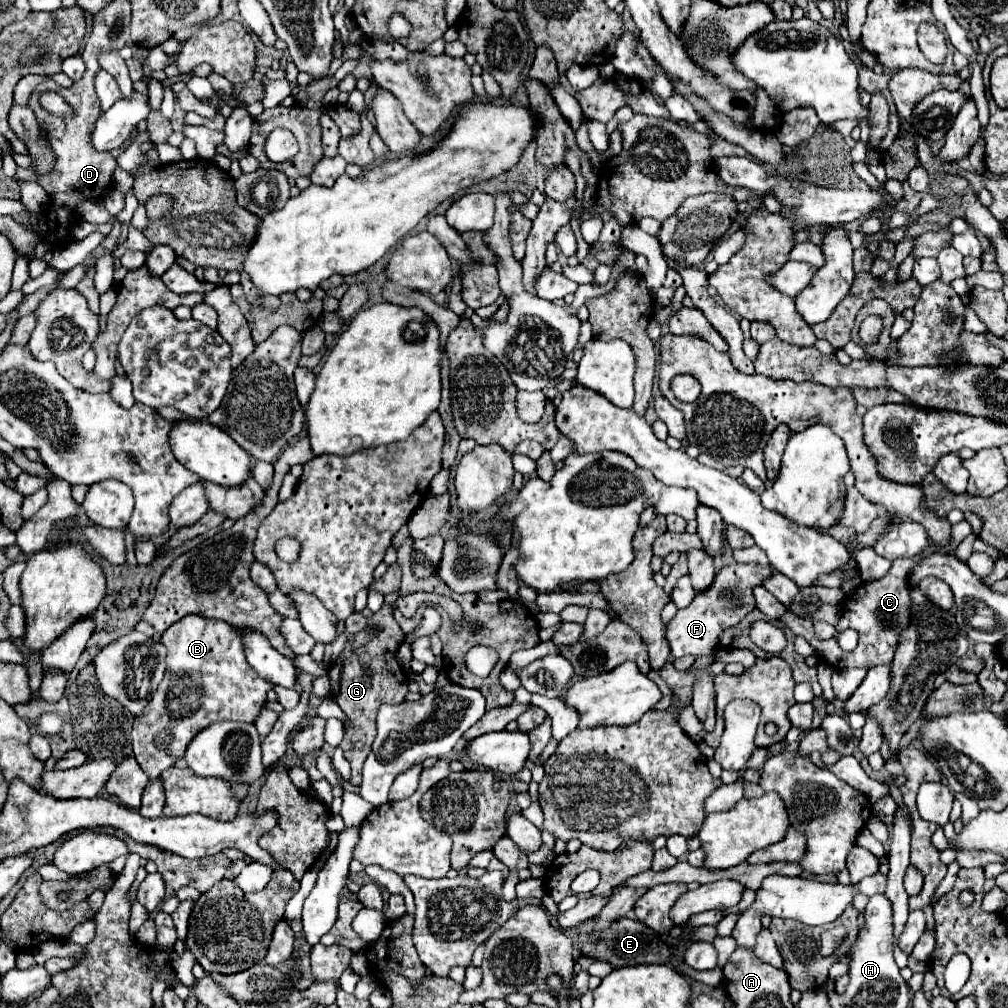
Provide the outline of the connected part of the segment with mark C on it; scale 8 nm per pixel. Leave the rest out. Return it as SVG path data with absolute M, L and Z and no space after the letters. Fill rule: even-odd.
M924 550L922 555L916 555L912 559L896 559L892 563L892 569L882 579L864 583L850 597L846 597L842 617L840 617L840 623L836 625L836 629L842 631L846 627L852 627L852 629L858 631L858 635L860 635L858 647L854 651L850 651L850 653L842 651L840 645L836 643L836 639L828 639L828 641L816 639L816 635L812 631L812 623L808 623L808 619L796 617L794 613L786 611L780 617L780 621L788 629L792 629L794 635L804 637L814 647L816 655L822 661L826 661L828 665L834 665L834 667L876 667L876 665L890 663L890 659L894 659L894 647L898 647L898 635L902 633L902 629L906 629L910 625L908 571L910 571L912 563L918 563L926 555L929 555L929 550Z

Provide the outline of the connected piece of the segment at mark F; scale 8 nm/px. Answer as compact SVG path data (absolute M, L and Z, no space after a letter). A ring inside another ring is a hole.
M732 563L722 567L710 589L696 593L690 607L680 609L676 617L666 623L666 639L672 651L672 657L684 657L684 655L714 655L718 645L718 635L722 631L738 625L752 609L754 609L754 595L752 589L762 583L764 575L770 575L772 567L762 567L756 563Z

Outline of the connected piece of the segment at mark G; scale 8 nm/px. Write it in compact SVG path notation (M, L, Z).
M384 603L382 609L378 613L374 613L370 619L364 619L362 613L352 613L346 619L346 629L350 633L348 639L352 639L352 635L356 631L362 631L368 625L380 625L382 629L368 645L360 647L356 653L350 651L350 643L348 643L346 649L342 651L342 655L328 669L330 683L332 683L332 695L334 695L336 703L340 705L340 709L348 715L348 723L344 725L342 749L344 749L344 757L350 761L350 767L352 767L352 775L350 775L352 785L358 785L362 781L360 771L362 771L362 765L374 743L378 707L382 703L402 703L408 693L406 671L400 667L400 663L396 659L396 651L404 641L404 633L398 627L398 623L394 621L392 611L394 611L394 605Z

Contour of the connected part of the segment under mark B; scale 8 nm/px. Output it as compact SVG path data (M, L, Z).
M198 615L184 617L184 619L180 619L178 623L174 623L172 627L168 627L166 633L162 633L162 645L166 647L166 673L164 673L164 679L162 679L162 683L158 685L158 689L154 691L154 695L152 695L150 703L146 705L146 709L144 709L138 717L134 717L134 727L132 727L132 747L136 749L136 761L138 761L138 765L142 767L142 771L144 771L150 779L160 777L164 769L172 767L172 763L174 763L176 757L184 757L184 751L186 751L186 747L190 745L190 741L198 735L198 731L206 729L210 723L214 723L214 721L248 721L248 723L254 723L256 717L260 715L264 703L266 703L266 693L272 689L272 683L260 679L260 677L256 675L256 671L248 665L246 653L244 653L242 635L236 631L234 625L230 625L230 623L226 623L226 621L206 619L206 617L198 617Z

